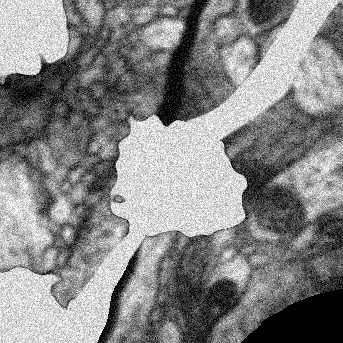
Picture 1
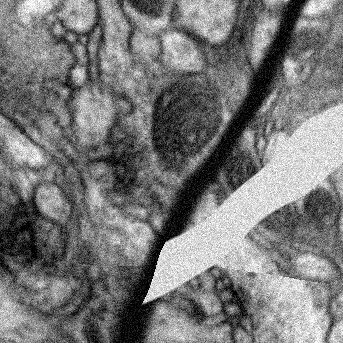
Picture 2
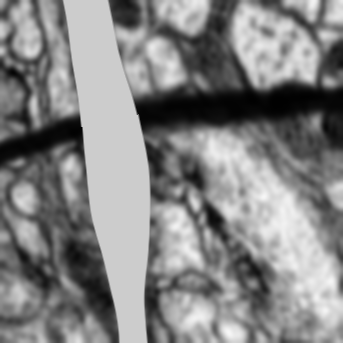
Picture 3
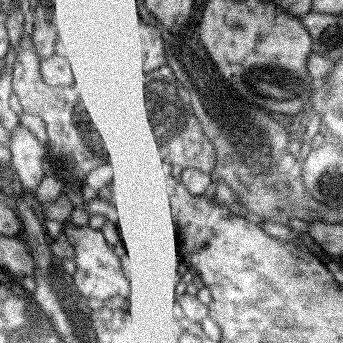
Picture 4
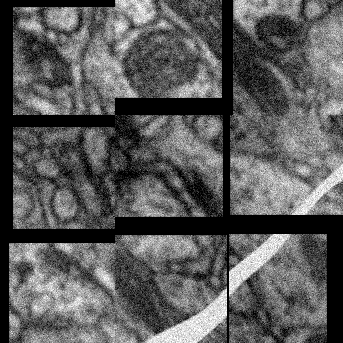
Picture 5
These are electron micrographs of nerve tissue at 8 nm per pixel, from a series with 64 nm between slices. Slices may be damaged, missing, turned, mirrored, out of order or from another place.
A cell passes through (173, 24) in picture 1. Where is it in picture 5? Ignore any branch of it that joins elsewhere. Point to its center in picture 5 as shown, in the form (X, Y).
(96, 143)

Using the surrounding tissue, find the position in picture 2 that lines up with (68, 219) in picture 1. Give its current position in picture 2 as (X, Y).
(222, 300)

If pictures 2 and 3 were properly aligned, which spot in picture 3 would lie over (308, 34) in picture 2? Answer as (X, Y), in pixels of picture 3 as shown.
(341, 49)

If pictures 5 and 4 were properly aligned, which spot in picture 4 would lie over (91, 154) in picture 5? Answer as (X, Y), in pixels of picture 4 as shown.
(23, 172)

